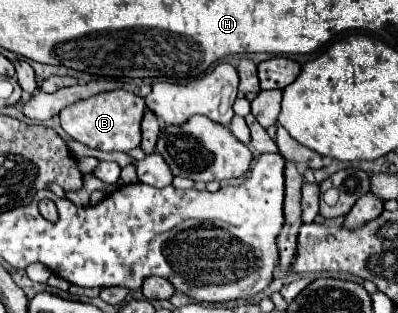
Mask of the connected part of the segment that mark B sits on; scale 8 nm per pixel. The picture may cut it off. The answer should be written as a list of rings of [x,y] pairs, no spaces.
[[[114,89],[108,93],[98,93],[94,97],[82,99],[64,107],[60,111],[62,129],[78,143],[88,145],[100,151],[130,151],[140,145],[140,121],[144,115],[146,103],[142,97],[126,91]]]

